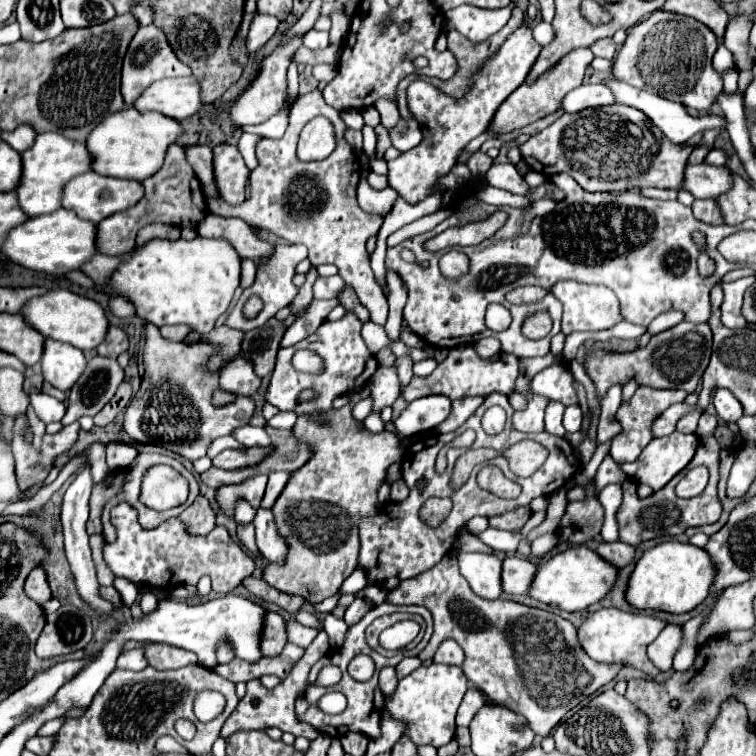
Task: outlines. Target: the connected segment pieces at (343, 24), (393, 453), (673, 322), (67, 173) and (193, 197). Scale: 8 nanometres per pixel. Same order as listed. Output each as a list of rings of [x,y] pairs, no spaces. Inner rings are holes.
[[[331,14],[331,30],[329,30],[329,36],[331,36],[331,44],[335,46],[341,46],[345,36],[349,34],[349,18],[341,16],[341,14]]]
[[[369,387],[363,388],[349,394],[353,402],[333,412],[325,424],[315,424],[313,418],[297,418],[295,438],[311,448],[311,458],[291,474],[271,508],[277,532],[289,544],[289,552],[281,566],[267,564],[263,568],[263,580],[281,592],[301,594],[311,604],[335,596],[343,580],[355,570],[359,556],[357,522],[361,516],[379,512],[377,488],[383,484],[387,468],[401,462],[405,452],[395,432],[383,430],[375,434],[353,418],[351,406],[370,395]]]
[[[665,312],[665,314],[657,316],[657,318],[649,324],[647,334],[649,334],[649,336],[661,334],[661,332],[665,332],[665,330],[669,330],[669,328],[677,326],[681,320],[683,320],[683,314],[681,314],[681,312]]]
[[[55,132],[39,134],[33,148],[25,150],[21,158],[23,158],[23,176],[17,188],[17,196],[27,216],[43,216],[61,208],[61,192],[65,184],[77,174],[89,172],[93,166],[93,154],[89,152],[89,148],[85,148],[83,142],[57,136]]]
[[[179,144],[169,146],[163,168],[157,174],[153,174],[151,178],[143,180],[141,184],[145,186],[145,196],[141,198],[141,204],[137,204],[125,212],[117,212],[99,222],[99,226],[97,226],[99,228],[99,232],[97,232],[99,252],[103,252],[107,256],[123,256],[133,250],[137,232],[145,224],[161,222],[161,224],[171,224],[177,228],[197,228],[197,224],[209,214],[201,184],[199,184],[197,176],[193,174],[193,170],[189,168],[189,162],[185,160],[185,148]]]

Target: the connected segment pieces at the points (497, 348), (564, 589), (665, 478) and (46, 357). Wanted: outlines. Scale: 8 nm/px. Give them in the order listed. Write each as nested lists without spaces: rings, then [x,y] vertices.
[[[483,338],[483,340],[475,342],[473,348],[475,348],[475,352],[477,352],[481,358],[491,358],[491,356],[495,356],[495,354],[501,352],[501,344],[499,344],[499,340],[495,340],[495,338]]]
[[[571,546],[551,556],[547,562],[539,566],[529,596],[565,612],[581,612],[603,600],[611,592],[615,582],[617,568],[613,568],[613,564],[601,560],[601,556],[597,556],[597,552],[587,546]]]
[[[673,432],[663,438],[653,438],[641,452],[641,456],[631,464],[621,464],[619,468],[641,484],[661,490],[679,470],[683,470],[697,450],[695,434]]]
[[[55,340],[45,342],[45,354],[41,358],[43,380],[53,384],[55,388],[69,392],[73,384],[81,378],[81,372],[85,372],[85,364],[85,354],[71,344]]]

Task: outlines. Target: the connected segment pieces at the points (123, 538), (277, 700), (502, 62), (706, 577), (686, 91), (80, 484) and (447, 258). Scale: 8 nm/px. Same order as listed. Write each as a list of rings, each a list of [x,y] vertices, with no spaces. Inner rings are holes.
[[[119,504],[111,512],[111,522],[117,528],[117,540],[103,546],[103,556],[115,576],[123,576],[135,584],[147,588],[173,590],[177,586],[195,586],[201,576],[209,576],[213,592],[229,594],[241,586],[255,570],[255,560],[235,542],[225,526],[215,526],[209,534],[191,534],[187,524],[179,518],[169,518],[153,530],[145,530],[137,524],[137,512],[127,504]]]
[[[321,630],[317,634],[317,638],[309,644],[309,648],[305,650],[305,656],[293,666],[293,670],[289,672],[289,676],[279,684],[275,686],[273,690],[267,690],[259,678],[255,680],[249,680],[247,682],[247,692],[245,696],[239,700],[237,708],[231,712],[231,716],[225,720],[223,728],[221,728],[221,736],[227,738],[231,736],[233,732],[239,732],[239,730],[267,730],[267,728],[279,728],[283,732],[291,732],[293,736],[303,736],[307,740],[313,740],[319,732],[311,726],[311,724],[301,724],[301,720],[297,720],[297,714],[295,714],[295,700],[309,688],[309,682],[307,682],[307,676],[309,676],[309,670],[311,666],[321,658],[325,656],[329,650],[329,642],[327,642],[327,634]]]
[[[521,26],[505,40],[501,50],[491,58],[491,62],[475,74],[471,92],[459,102],[455,102],[451,96],[441,94],[435,86],[427,82],[413,82],[407,90],[407,98],[411,114],[423,130],[423,142],[403,152],[397,160],[387,162],[389,186],[397,190],[401,198],[409,204],[425,200],[433,192],[437,180],[455,166],[459,152],[487,130],[497,108],[501,106],[501,100],[505,100],[505,96],[509,96],[525,82],[525,76],[529,74],[529,68],[533,68],[539,52],[541,44],[535,42],[531,28]]]
[[[663,542],[647,550],[635,564],[629,578],[627,600],[645,610],[663,610],[671,614],[685,614],[695,610],[707,596],[713,580],[717,578],[717,566],[713,564],[709,552],[693,544],[683,542]]]
[[[657,10],[629,30],[625,44],[617,52],[613,78],[689,108],[707,110],[723,90],[723,80],[711,64],[715,50],[717,36],[705,24],[681,14]]]
[[[83,468],[75,480],[71,482],[71,486],[65,492],[63,498],[63,506],[61,506],[61,524],[63,524],[63,536],[65,536],[65,552],[67,552],[67,560],[71,566],[71,574],[77,586],[79,596],[95,610],[97,616],[109,614],[113,610],[113,606],[107,600],[101,600],[99,596],[99,582],[95,576],[95,566],[91,560],[91,548],[89,548],[89,534],[85,532],[85,522],[89,518],[89,494],[93,488],[93,476],[91,476],[91,468]]]
[[[451,250],[451,252],[447,252],[447,254],[441,256],[439,268],[441,268],[441,274],[445,278],[457,280],[457,278],[465,276],[465,272],[469,272],[469,258],[463,252]]]

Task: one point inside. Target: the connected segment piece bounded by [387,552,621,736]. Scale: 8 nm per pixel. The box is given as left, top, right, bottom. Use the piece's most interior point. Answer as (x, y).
(530, 661)

